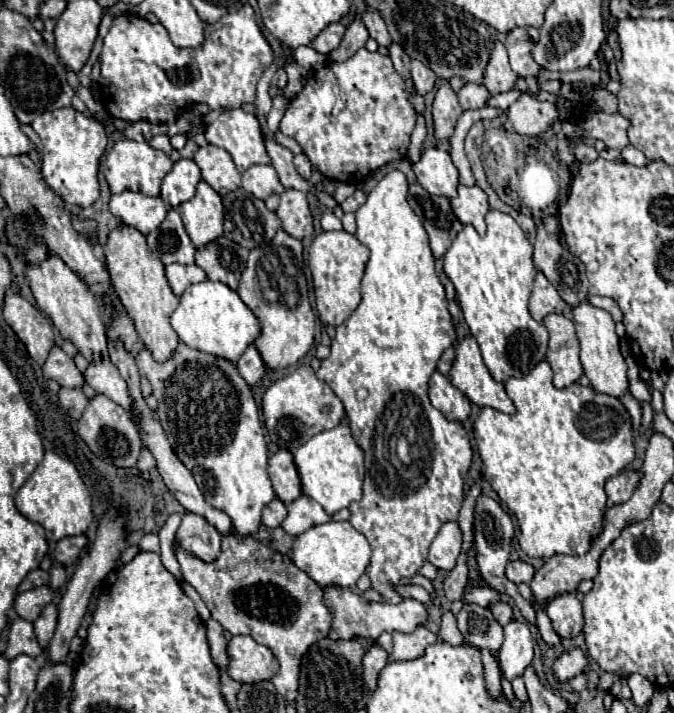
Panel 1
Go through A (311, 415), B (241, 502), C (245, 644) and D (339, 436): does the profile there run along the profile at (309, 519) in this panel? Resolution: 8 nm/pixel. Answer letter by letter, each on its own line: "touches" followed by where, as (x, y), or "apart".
A: apart
B: apart
C: apart
D: touches (317, 502)

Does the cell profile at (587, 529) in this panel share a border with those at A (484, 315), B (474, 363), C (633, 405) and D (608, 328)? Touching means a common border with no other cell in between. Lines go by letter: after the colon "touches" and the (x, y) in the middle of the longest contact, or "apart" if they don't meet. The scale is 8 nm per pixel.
A: touches (526, 373)
B: touches (501, 410)
C: touches (628, 414)
D: touches (603, 392)

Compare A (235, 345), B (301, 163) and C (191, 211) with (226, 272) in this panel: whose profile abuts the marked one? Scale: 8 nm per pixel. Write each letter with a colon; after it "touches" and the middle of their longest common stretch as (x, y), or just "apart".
A: touches (222, 282)
B: apart
C: touches (209, 242)

